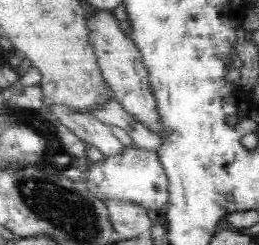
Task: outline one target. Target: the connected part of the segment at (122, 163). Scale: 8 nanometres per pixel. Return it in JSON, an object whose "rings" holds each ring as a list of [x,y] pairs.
{"rings":[[[126,147],[121,156],[105,158],[102,162],[95,163],[88,178],[99,188],[101,199],[103,195],[130,198],[149,208],[153,214],[167,207],[169,181],[155,150]]]}

